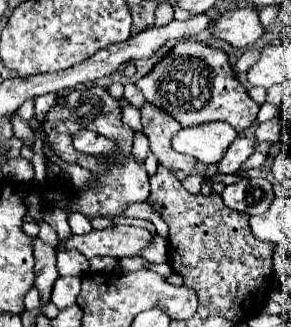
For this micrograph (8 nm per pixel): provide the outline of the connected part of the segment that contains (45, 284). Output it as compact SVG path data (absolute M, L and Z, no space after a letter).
M36 240L36 244L34 244L34 260L36 260L34 288L40 292L42 306L46 306L46 304L50 304L50 294L52 294L54 282L60 276L58 270L56 270L56 250L52 246L44 244L42 240Z

